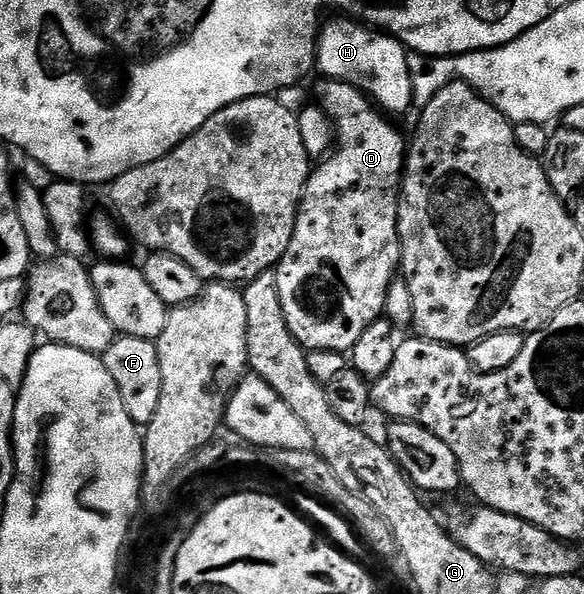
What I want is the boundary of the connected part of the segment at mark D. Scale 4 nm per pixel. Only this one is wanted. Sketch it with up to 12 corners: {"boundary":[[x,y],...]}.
{"boundary":[[336,79],[333,147],[274,268],[307,351],[350,352],[400,270],[405,135]]}

